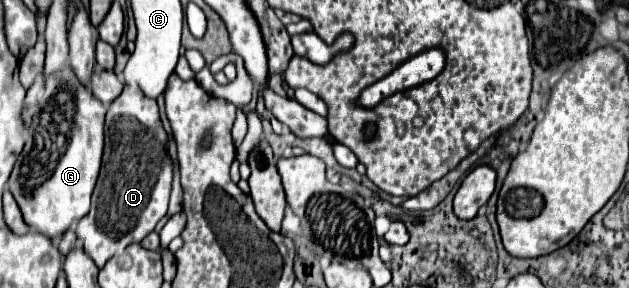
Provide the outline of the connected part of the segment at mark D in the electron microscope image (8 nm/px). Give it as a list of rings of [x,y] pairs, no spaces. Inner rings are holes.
[[[125,86],[121,96],[109,106],[105,114],[105,154],[103,154],[101,174],[93,192],[91,210],[77,224],[77,238],[99,268],[113,254],[127,248],[127,244],[141,242],[149,232],[153,232],[157,222],[167,214],[171,176],[173,176],[173,164],[167,152],[167,134],[159,118],[157,100],[147,98],[137,86]]]

